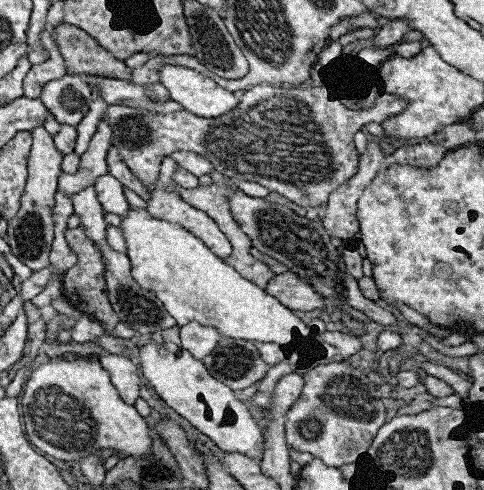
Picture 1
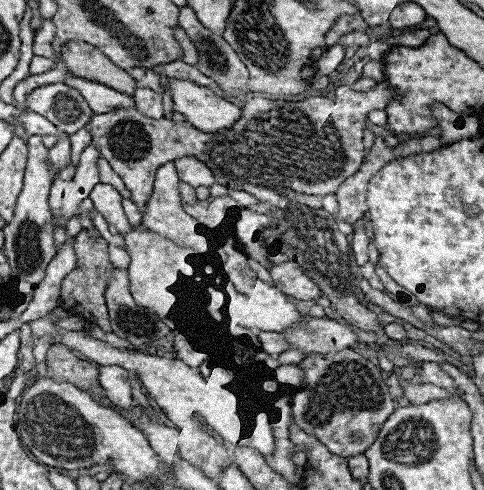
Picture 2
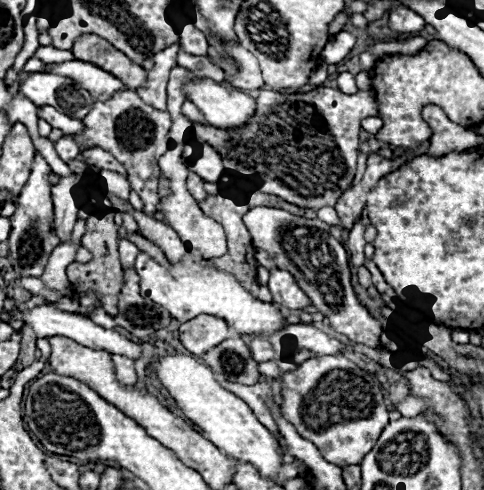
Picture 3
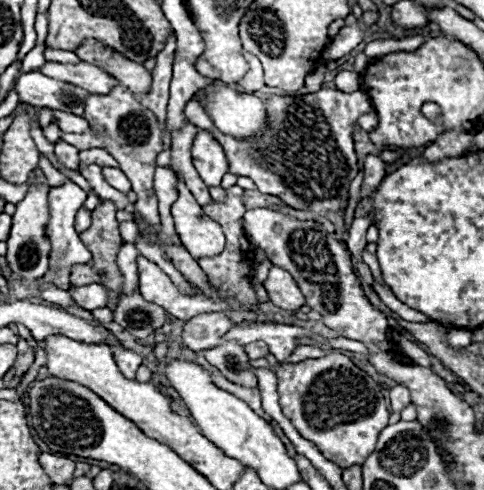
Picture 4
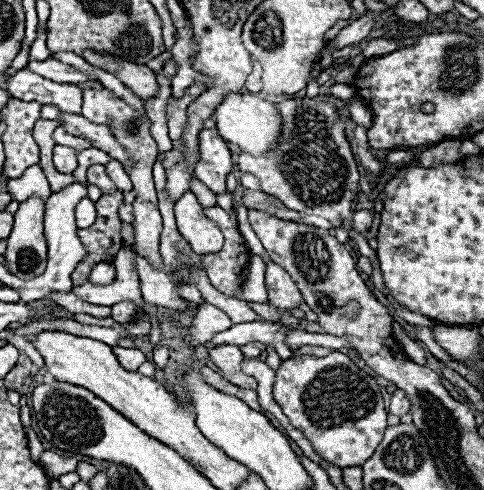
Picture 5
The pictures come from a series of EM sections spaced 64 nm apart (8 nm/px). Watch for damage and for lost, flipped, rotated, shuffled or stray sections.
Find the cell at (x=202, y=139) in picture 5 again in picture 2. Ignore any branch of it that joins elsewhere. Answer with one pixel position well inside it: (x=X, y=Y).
(x=192, y=171)

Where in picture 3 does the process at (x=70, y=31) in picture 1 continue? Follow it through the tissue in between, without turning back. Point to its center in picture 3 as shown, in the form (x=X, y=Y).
(x=93, y=49)

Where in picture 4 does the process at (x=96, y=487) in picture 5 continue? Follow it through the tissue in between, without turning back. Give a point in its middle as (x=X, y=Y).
(x=103, y=483)

